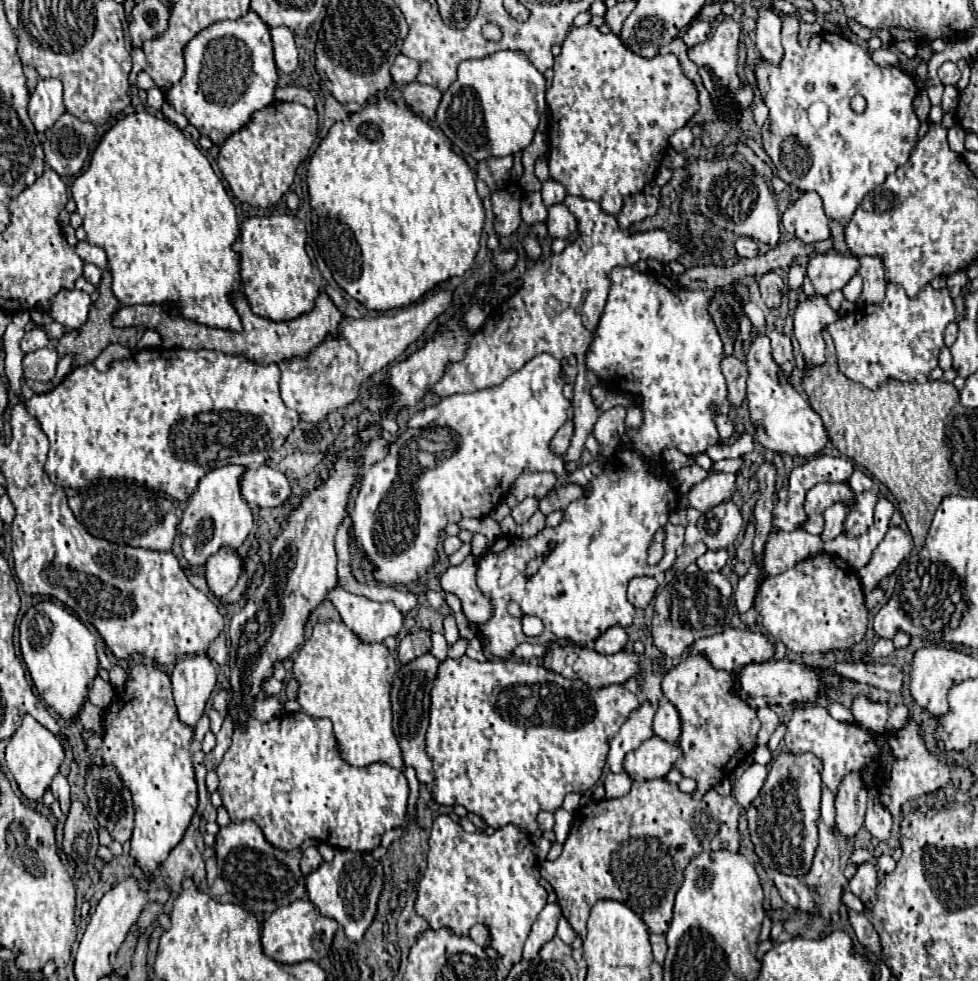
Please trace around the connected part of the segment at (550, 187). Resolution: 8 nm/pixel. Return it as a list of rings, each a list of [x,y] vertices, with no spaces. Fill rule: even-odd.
[[[547,179],[543,181],[543,187],[541,187],[541,195],[543,195],[543,203],[545,207],[551,207],[555,203],[561,203],[565,199],[565,187],[553,179]]]

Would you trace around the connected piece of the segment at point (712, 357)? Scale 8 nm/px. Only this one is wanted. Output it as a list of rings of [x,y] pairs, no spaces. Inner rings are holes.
[[[615,267],[611,271],[607,305],[599,319],[591,349],[587,351],[587,367],[609,391],[621,391],[637,397],[639,409],[643,413],[643,423],[635,429],[627,429],[631,445],[619,447],[615,455],[605,461],[603,473],[587,483],[585,497],[573,501],[565,509],[563,521],[557,527],[543,529],[531,539],[519,539],[515,535],[501,537],[479,559],[477,585],[481,593],[491,601],[493,615],[477,629],[487,643],[485,651],[489,651],[491,655],[507,659],[523,641],[529,641],[521,629],[521,617],[511,617],[507,611],[507,605],[511,601],[519,603],[523,615],[537,615],[543,621],[545,631],[531,641],[543,645],[555,641],[571,641],[575,645],[591,647],[593,641],[609,627],[629,627],[633,623],[635,607],[627,601],[627,583],[633,577],[647,577],[659,571],[667,571],[675,563],[677,549],[683,545],[685,527],[675,527],[669,523],[669,513],[675,511],[679,505],[679,493],[669,483],[669,479],[659,473],[659,457],[667,447],[677,447],[679,451],[689,455],[705,453],[711,445],[719,443],[715,413],[709,407],[717,405],[717,413],[721,415],[729,415],[733,409],[727,399],[725,377],[721,373],[723,343],[707,309],[709,297],[705,291],[683,289],[667,275],[641,273],[631,267]],[[659,529],[665,531],[665,555],[653,567],[647,563],[647,555],[651,541]],[[531,559],[541,559],[541,569],[535,577],[525,579],[525,563]]]

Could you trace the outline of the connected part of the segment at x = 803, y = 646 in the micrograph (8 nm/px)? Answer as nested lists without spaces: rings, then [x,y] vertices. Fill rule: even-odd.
[[[819,553],[799,561],[777,577],[767,577],[759,585],[753,607],[761,615],[763,627],[793,653],[825,653],[851,649],[865,637],[867,607],[861,581],[841,557]]]

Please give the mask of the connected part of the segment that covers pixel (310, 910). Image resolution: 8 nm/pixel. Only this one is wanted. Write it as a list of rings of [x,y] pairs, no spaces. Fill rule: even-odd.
[[[307,899],[293,901],[285,907],[273,911],[273,915],[263,923],[263,951],[279,963],[301,963],[301,961],[319,961],[331,949],[333,935],[337,931],[337,921],[323,917],[315,905]]]

